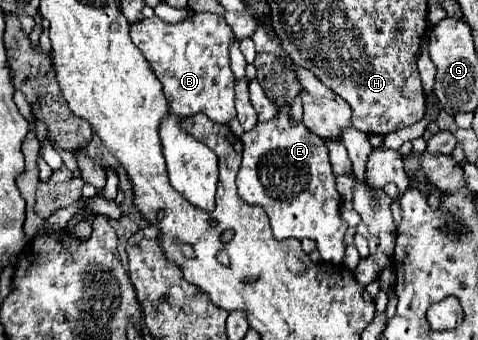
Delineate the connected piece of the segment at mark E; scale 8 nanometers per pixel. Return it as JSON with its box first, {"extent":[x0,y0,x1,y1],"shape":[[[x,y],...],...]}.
{"extent":[237,103,347,265],"shape":[[[287,103],[277,107],[273,119],[257,123],[249,133],[243,133],[241,143],[243,163],[237,175],[241,199],[265,209],[277,239],[311,239],[317,243],[323,261],[339,265],[345,255],[343,235],[347,223],[339,215],[341,197],[335,189],[335,175],[325,143],[303,121],[289,117]]]}

